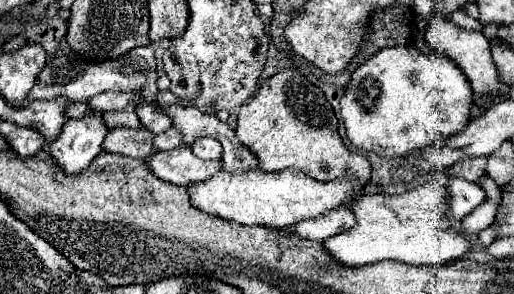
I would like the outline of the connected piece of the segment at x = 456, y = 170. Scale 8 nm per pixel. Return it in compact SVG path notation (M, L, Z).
M482 156L478 160L464 160L462 164L456 164L454 168L450 168L450 172L452 172L450 176L458 176L464 180L478 182L486 174L486 162L488 162L486 156Z

